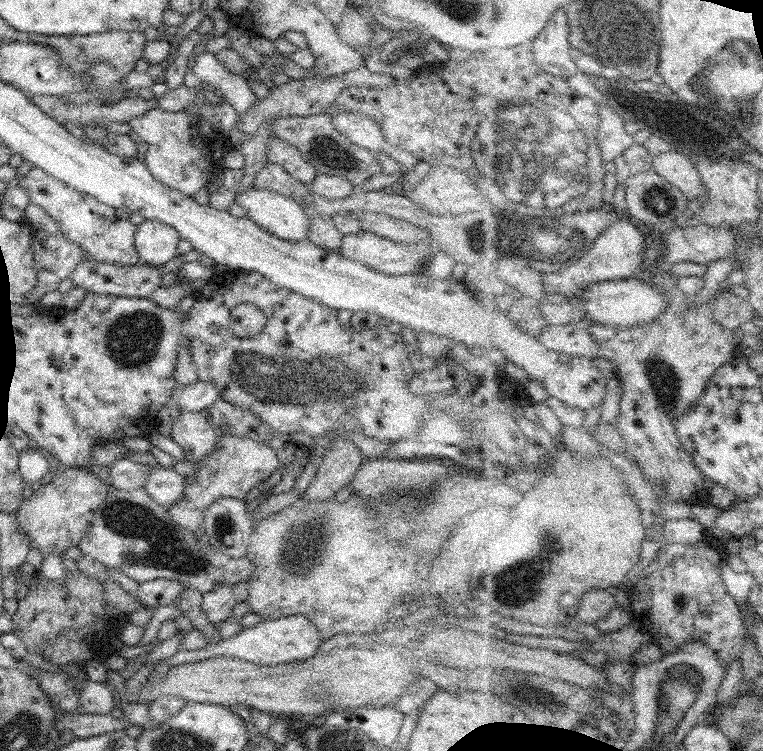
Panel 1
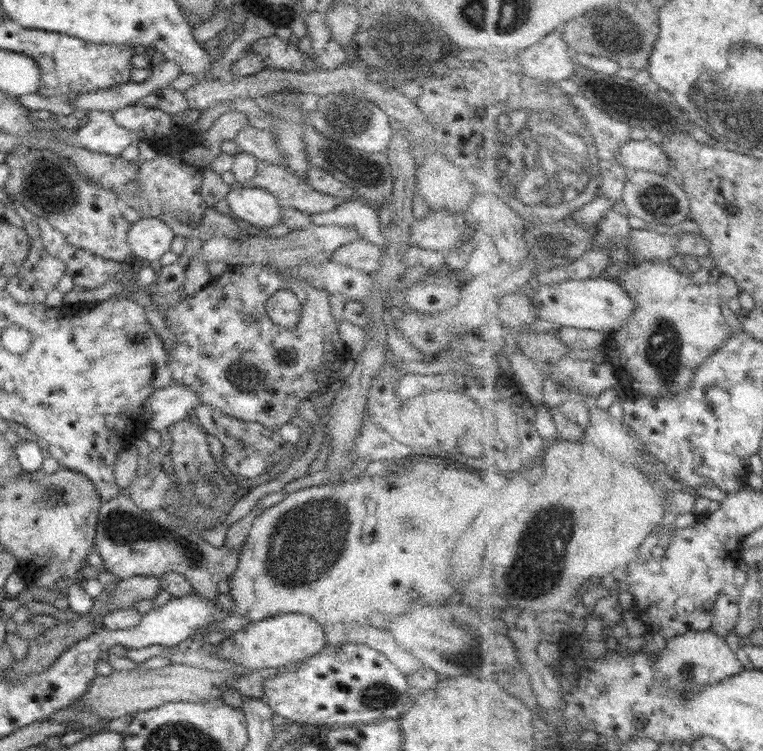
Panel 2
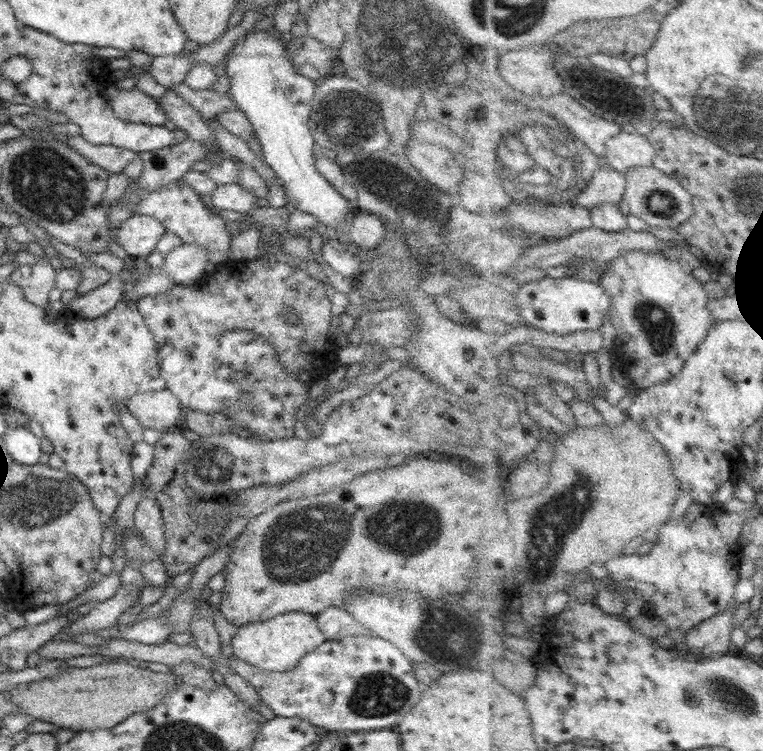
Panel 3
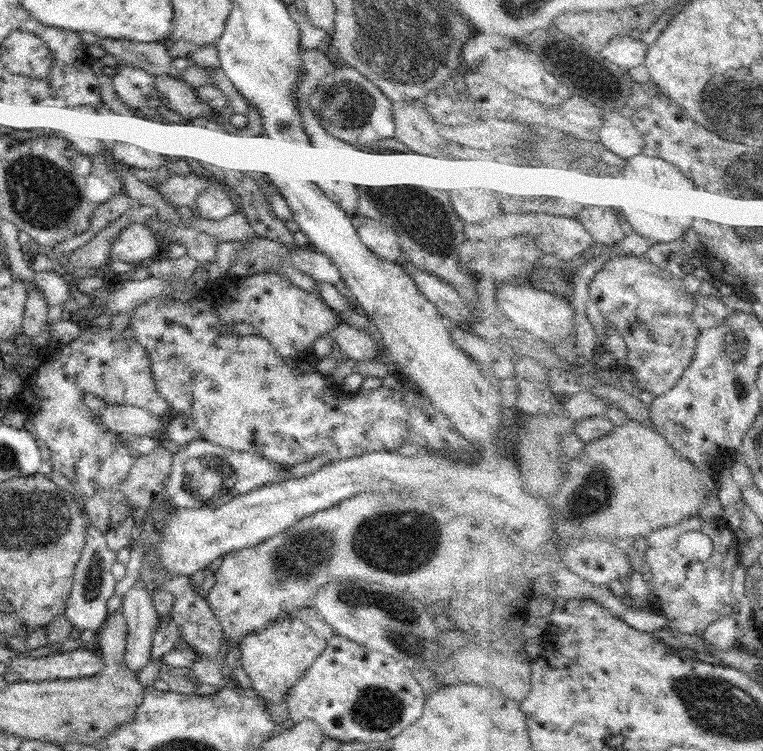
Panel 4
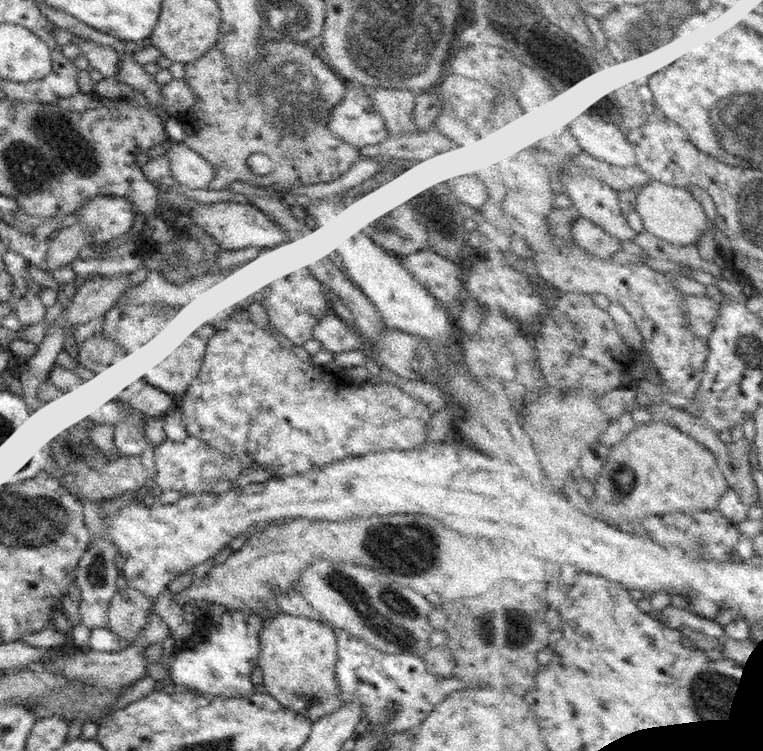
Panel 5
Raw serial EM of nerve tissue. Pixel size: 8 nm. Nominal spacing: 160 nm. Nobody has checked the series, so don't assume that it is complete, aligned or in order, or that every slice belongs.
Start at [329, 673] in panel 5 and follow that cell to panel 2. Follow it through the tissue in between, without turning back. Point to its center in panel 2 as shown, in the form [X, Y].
[279, 642]

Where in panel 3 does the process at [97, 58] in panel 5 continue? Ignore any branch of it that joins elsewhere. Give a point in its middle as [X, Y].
[131, 105]

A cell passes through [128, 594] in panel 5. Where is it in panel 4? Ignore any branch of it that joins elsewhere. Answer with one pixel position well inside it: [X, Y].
[79, 710]

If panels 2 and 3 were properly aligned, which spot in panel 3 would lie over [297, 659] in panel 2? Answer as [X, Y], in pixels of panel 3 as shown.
[297, 659]

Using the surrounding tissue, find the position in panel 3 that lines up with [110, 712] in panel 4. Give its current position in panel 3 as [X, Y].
[112, 697]

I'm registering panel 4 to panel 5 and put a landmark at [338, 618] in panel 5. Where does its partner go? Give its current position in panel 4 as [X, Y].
[326, 614]

